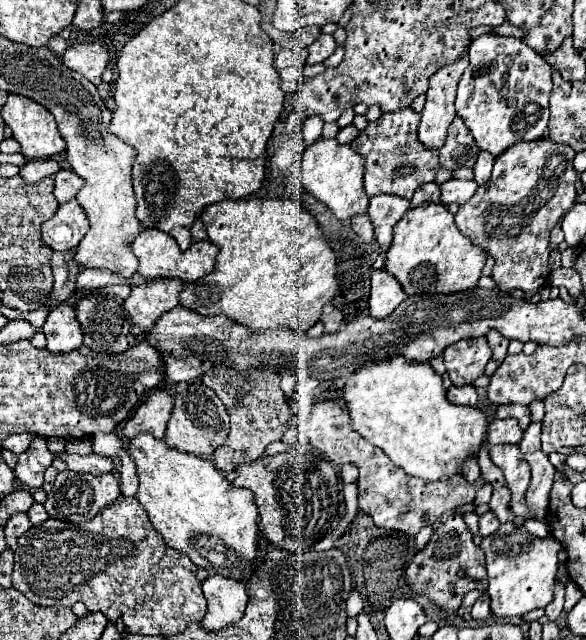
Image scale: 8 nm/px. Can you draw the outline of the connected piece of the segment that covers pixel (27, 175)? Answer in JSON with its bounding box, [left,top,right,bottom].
[20,160,60,184]

